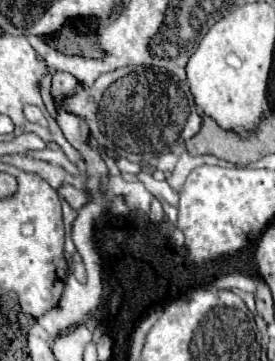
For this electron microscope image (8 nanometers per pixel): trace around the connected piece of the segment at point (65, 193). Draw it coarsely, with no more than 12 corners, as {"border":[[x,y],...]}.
{"border":[[62,185],[60,193],[74,209],[90,201],[86,191]]}

